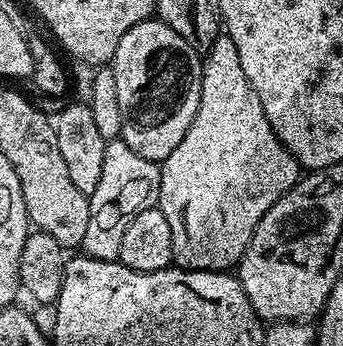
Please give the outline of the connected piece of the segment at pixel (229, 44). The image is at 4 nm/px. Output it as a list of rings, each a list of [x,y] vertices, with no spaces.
[[[226,34],[219,35],[211,44],[209,51],[202,57],[203,77],[201,78],[201,98],[197,106],[197,114],[193,118],[193,126],[181,138],[177,145],[177,150],[169,154],[161,162],[159,173],[161,174],[161,190],[159,191],[158,207],[161,214],[165,214],[165,219],[169,221],[169,230],[173,230],[173,264],[177,268],[185,268],[188,272],[221,272],[231,270],[238,265],[243,258],[243,251],[249,246],[249,238],[253,238],[253,230],[257,230],[257,222],[265,218],[269,206],[276,204],[287,191],[298,184],[301,179],[301,169],[297,158],[289,154],[289,150],[273,134],[273,126],[269,126],[269,118],[265,118],[265,110],[261,106],[261,98],[257,98],[257,90],[245,78],[245,70],[241,70],[241,58],[237,58],[237,46],[233,46],[233,38]]]

